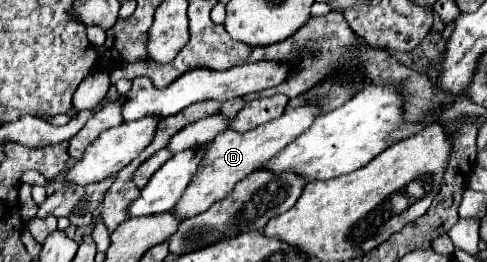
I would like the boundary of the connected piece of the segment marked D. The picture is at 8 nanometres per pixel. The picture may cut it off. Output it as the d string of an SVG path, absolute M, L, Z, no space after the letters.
M304 104L304 106L298 106L298 108L286 110L280 118L266 122L266 124L262 124L262 126L250 130L250 132L242 134L242 132L226 130L226 132L222 132L222 136L216 136L214 142L210 144L210 148L206 150L206 156L202 158L202 164L198 166L194 180L190 180L190 186L186 188L186 192L182 194L178 204L172 208L172 214L180 220L192 218L192 216L208 210L216 200L226 198L232 192L232 188L236 186L236 182L240 182L242 178L252 174L266 160L276 156L286 144L290 144L296 136L306 132L306 128L310 128L312 122L320 114L322 112L320 112L318 104Z

